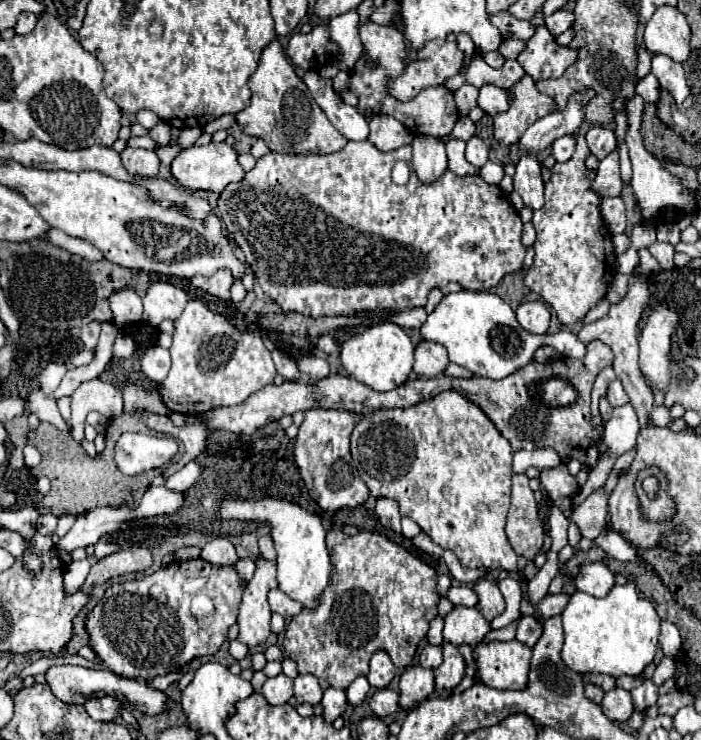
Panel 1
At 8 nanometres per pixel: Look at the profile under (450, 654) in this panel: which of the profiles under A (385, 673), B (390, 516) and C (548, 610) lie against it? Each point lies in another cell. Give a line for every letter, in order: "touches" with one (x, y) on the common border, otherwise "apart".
A: apart
B: apart
C: apart

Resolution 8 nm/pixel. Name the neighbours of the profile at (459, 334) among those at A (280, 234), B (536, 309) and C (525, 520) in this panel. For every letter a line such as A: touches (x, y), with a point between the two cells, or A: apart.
A: touches (475, 290)
B: touches (524, 328)
C: apart

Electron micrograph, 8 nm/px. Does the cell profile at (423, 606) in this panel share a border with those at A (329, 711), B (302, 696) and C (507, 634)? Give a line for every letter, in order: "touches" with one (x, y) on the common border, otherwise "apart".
A: touches (335, 687)
B: touches (316, 678)
C: apart

